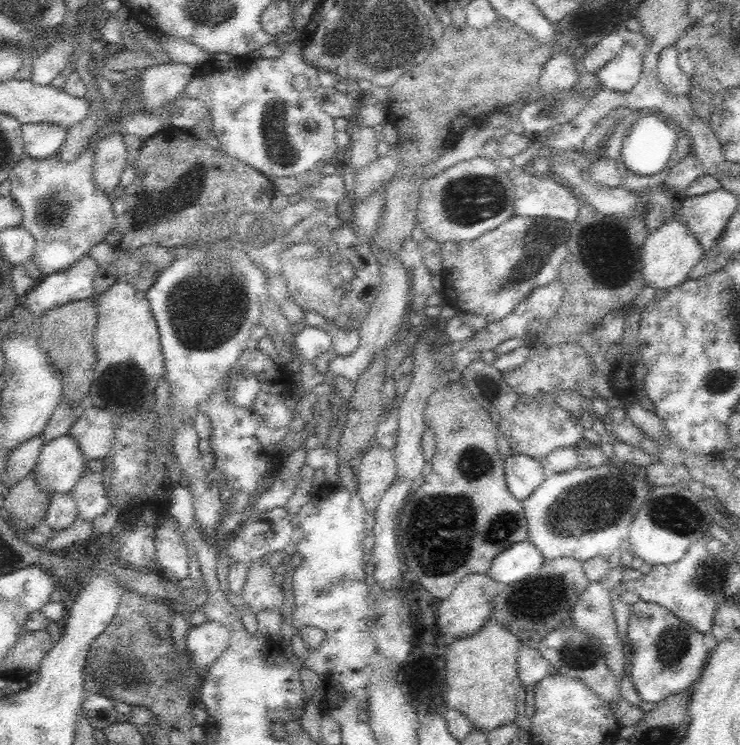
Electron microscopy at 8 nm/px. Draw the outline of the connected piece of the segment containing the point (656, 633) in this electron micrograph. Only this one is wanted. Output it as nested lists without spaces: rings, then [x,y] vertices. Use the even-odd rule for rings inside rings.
[[[644,600],[631,604],[628,624],[627,669],[640,698],[658,704],[667,696],[691,690],[711,656],[711,649],[704,645],[704,633],[690,627],[664,606]]]

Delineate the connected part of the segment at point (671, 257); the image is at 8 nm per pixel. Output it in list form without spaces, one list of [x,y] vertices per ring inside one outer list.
[[[679,215],[678,218],[672,218],[649,232],[642,248],[642,278],[647,286],[653,286],[657,290],[668,290],[672,286],[682,284],[689,277],[703,254],[704,250],[700,248],[696,237],[691,234]]]

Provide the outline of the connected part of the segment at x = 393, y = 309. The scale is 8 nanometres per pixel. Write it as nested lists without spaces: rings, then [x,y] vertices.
[[[380,253],[377,259],[381,263],[381,287],[374,302],[371,302],[370,310],[364,321],[359,324],[360,340],[356,350],[348,356],[336,356],[330,363],[328,372],[332,376],[344,376],[351,384],[355,384],[358,377],[368,368],[368,365],[376,352],[382,350],[382,346],[390,343],[402,326],[402,320],[408,312],[408,299],[410,296],[410,271],[405,268],[396,253]]]

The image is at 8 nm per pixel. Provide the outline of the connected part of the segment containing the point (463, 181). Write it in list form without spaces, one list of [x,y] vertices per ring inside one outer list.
[[[476,156],[423,180],[416,226],[424,230],[426,239],[438,243],[471,241],[512,218],[515,200],[512,182],[498,168],[498,160]]]

